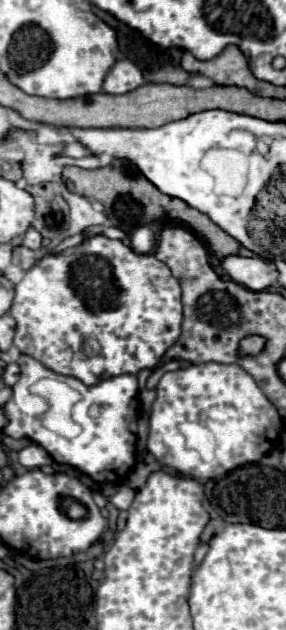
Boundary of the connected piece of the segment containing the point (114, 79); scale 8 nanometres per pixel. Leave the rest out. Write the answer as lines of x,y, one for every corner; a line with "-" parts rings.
127,58
117,60
113,68
107,72
105,82
103,82
103,92
107,94
127,94
143,84
143,74
141,70

